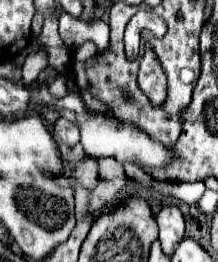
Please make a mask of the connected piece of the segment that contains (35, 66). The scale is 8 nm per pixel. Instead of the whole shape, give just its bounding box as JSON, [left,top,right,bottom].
[22,49,48,84]

